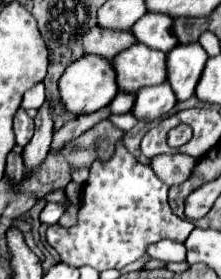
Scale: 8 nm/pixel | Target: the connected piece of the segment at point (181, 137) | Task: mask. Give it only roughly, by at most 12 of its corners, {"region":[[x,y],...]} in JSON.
{"region":[[176,126],[168,132],[168,144],[178,148],[192,138],[190,126]]}

